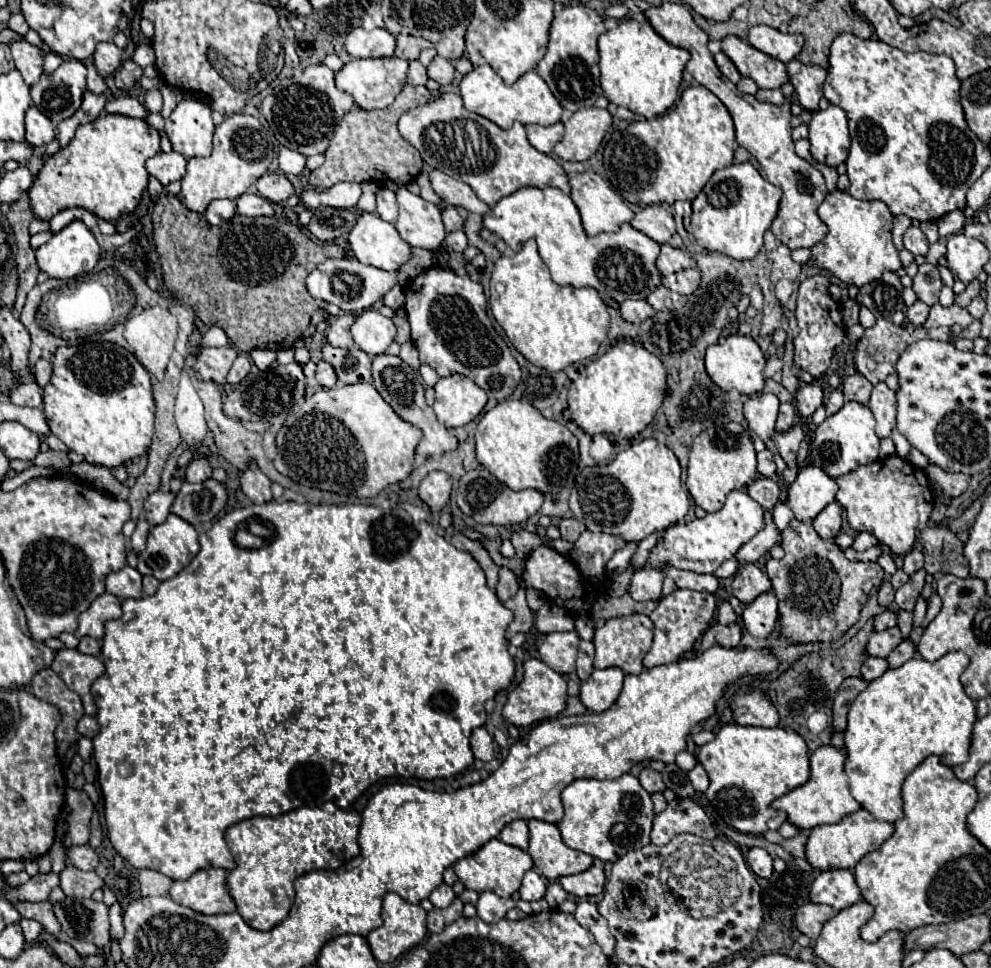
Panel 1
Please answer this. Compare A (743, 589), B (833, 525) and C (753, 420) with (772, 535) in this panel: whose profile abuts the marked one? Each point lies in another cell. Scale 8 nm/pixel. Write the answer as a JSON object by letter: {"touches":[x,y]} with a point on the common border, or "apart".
{"A":{"touches":[742,568]},"B":"apart","C":"apart"}

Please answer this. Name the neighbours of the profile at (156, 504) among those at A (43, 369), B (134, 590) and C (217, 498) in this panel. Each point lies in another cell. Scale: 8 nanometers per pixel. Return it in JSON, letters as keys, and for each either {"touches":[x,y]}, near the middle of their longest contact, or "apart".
{"A":"apart","B":"apart","C":{"touches":[172,503]}}

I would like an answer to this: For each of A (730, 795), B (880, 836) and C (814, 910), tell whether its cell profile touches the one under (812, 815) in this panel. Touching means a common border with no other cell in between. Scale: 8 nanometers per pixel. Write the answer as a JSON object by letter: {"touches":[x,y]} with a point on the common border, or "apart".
{"A":{"touches":[792,789]},"B":{"touches":[836,821]},"C":"apart"}

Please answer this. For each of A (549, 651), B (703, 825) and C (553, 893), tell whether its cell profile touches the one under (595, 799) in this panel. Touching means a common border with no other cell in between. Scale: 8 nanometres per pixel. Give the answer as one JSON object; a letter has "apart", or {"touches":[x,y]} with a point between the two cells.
{"A":"apart","B":{"touches":[651,829]},"C":"apart"}

